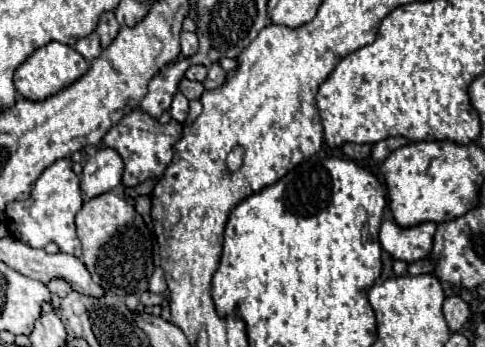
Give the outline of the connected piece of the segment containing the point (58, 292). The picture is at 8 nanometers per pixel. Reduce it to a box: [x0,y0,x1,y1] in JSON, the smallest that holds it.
[46,280,70,298]

